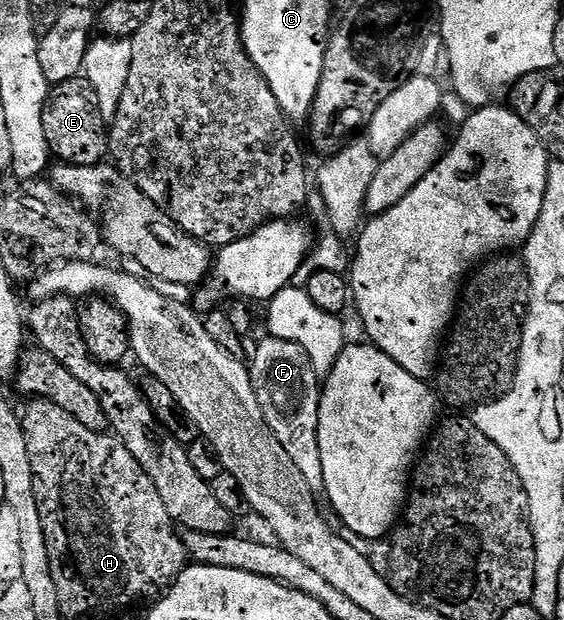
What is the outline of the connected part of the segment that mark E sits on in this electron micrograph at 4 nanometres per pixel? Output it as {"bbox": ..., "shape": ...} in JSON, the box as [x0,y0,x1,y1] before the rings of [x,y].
{"bbox":[42,76,108,165],"shape":[[[83,76],[51,86],[42,115],[42,131],[51,156],[66,165],[98,165],[108,153],[106,118],[98,107],[98,95]]]}

